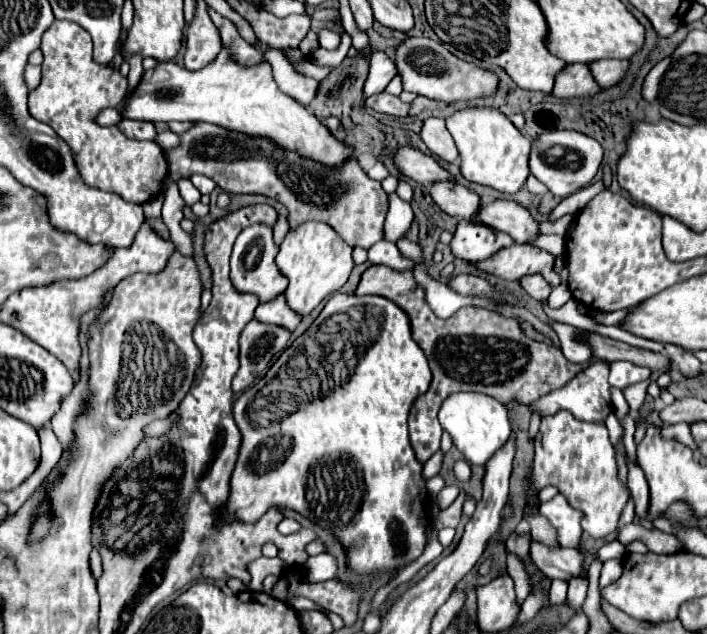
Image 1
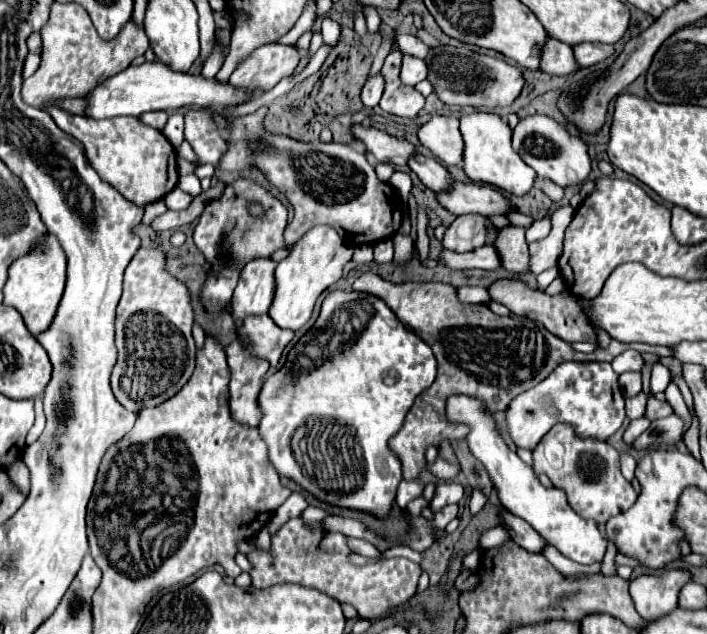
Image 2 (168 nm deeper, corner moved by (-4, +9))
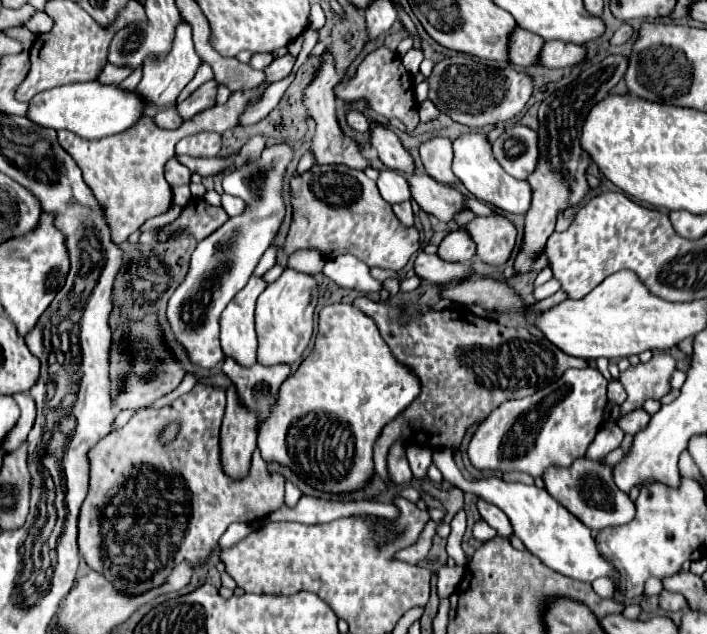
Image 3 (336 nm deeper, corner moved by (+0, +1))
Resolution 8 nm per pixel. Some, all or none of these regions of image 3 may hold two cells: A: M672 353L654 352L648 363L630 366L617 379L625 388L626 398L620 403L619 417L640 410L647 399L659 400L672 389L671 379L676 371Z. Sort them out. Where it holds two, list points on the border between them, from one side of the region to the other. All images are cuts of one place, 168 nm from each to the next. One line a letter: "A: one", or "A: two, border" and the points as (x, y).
A: one

